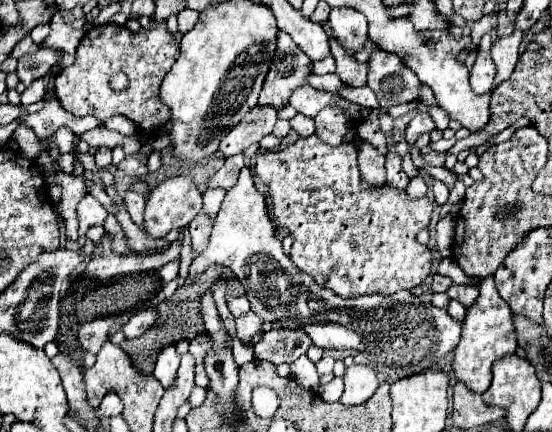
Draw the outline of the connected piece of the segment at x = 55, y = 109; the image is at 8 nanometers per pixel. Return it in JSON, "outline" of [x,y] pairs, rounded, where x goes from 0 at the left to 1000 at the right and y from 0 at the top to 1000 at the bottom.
{"outline":[[[103,231],[85,236],[85,241],[78,245],[78,255],[45,269],[38,282],[49,287],[49,292],[56,292],[56,301],[60,301],[71,319],[85,319],[85,324],[89,324],[89,333],[92,333],[92,338],[89,338],[89,352],[92,352],[92,366],[96,366],[96,370],[107,361],[103,338],[92,329],[92,315],[96,315],[100,301],[107,301],[111,292],[121,292],[121,296],[129,296],[139,315],[147,315],[147,310],[158,306],[158,301],[168,301],[168,296],[176,296],[176,292],[187,292],[187,282],[172,278],[168,269],[139,273],[139,269],[118,259]]]}

